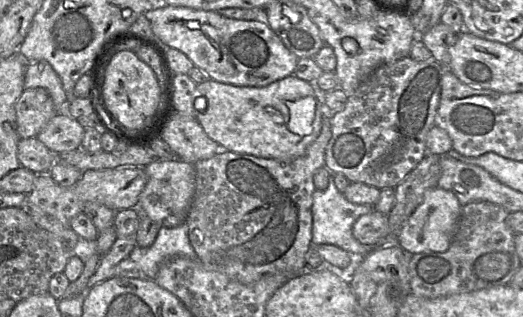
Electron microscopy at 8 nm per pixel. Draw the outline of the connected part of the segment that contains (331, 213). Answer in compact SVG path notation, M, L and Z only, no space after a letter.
M331 173L328 187L325 190L314 190L312 194L312 245L330 244L338 246L354 259L362 258L368 254L375 246L361 244L352 233L354 222L362 215L366 215L373 210L373 206L368 204L355 204L348 201L344 195L336 188L333 175Z

